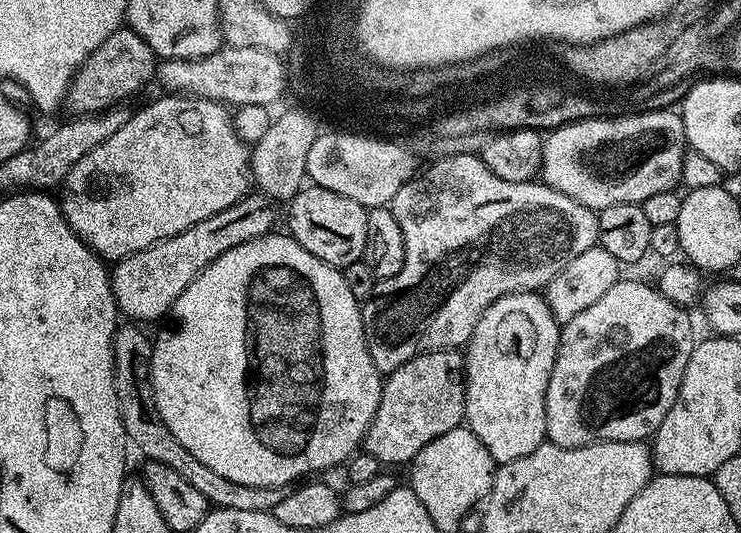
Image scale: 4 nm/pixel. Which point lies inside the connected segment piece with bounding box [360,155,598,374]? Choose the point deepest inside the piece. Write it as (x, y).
(471, 237)

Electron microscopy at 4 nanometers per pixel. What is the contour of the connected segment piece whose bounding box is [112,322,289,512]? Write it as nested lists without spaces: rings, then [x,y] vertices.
[[[124,322],[116,329],[112,338],[114,350],[114,378],[116,379],[116,393],[120,403],[120,420],[124,423],[124,432],[128,435],[128,443],[133,449],[137,448],[145,457],[145,461],[170,466],[170,470],[182,474],[194,490],[202,493],[202,498],[208,500],[212,508],[225,508],[226,510],[254,510],[255,512],[271,512],[282,498],[286,498],[289,489],[271,488],[270,486],[242,486],[238,482],[230,482],[230,478],[222,478],[210,466],[198,462],[174,434],[170,434],[170,426],[162,422],[154,402],[152,389],[152,346],[153,337],[143,332],[143,327],[132,322]]]

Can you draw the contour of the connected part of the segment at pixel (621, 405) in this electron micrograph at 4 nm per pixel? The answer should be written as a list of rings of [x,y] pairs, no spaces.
[[[621,278],[617,280],[598,302],[594,302],[582,314],[577,314],[575,318],[570,318],[568,324],[560,329],[560,345],[558,354],[554,362],[554,370],[550,374],[550,382],[546,386],[546,430],[547,439],[553,444],[563,448],[581,448],[587,444],[596,444],[600,440],[613,440],[614,442],[626,442],[627,440],[647,441],[658,430],[662,418],[674,406],[676,395],[680,389],[680,383],[686,370],[686,362],[690,362],[690,354],[694,347],[692,340],[692,320],[687,316],[685,309],[681,305],[674,303],[670,298],[666,298],[660,293],[659,287],[643,284],[640,280],[627,280]]]

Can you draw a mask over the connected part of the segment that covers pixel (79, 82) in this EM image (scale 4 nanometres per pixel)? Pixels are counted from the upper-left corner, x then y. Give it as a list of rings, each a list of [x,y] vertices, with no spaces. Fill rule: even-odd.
[[[122,26],[98,50],[94,50],[82,62],[82,66],[72,77],[72,85],[68,87],[66,108],[76,116],[90,116],[97,112],[105,112],[107,108],[115,108],[127,96],[132,96],[144,83],[153,79],[158,67],[158,57],[146,46],[144,39],[127,26]]]

